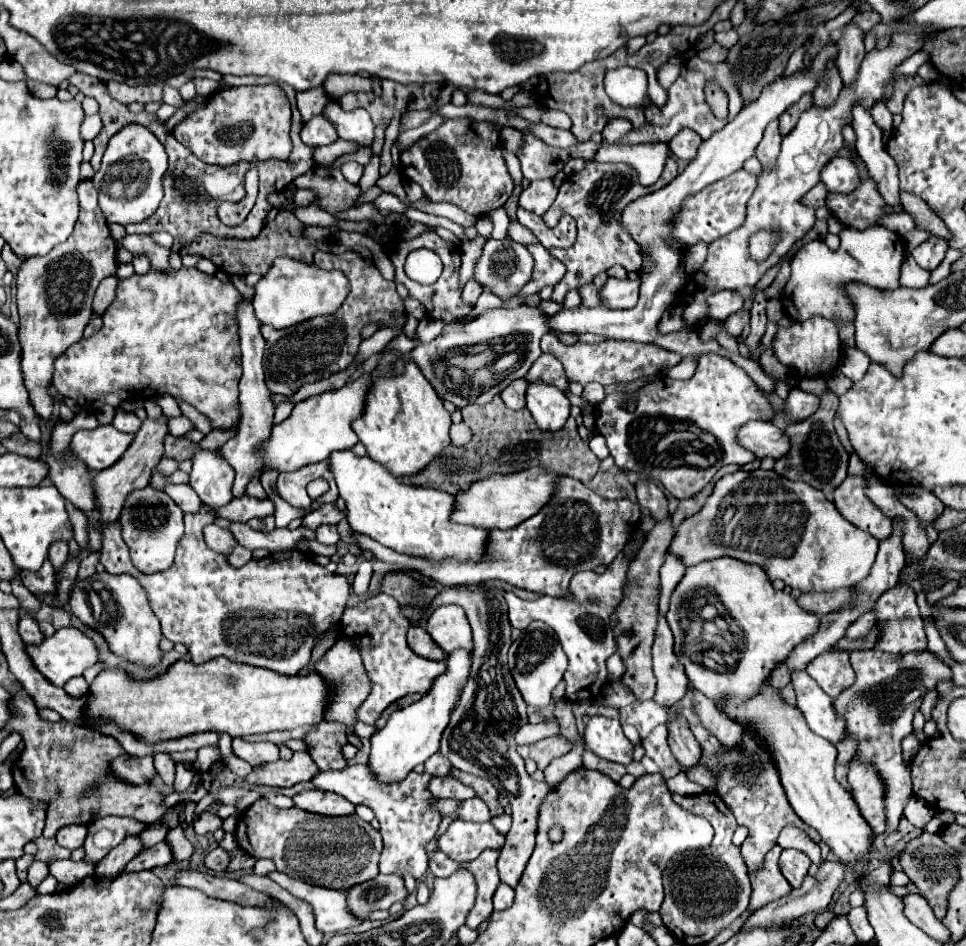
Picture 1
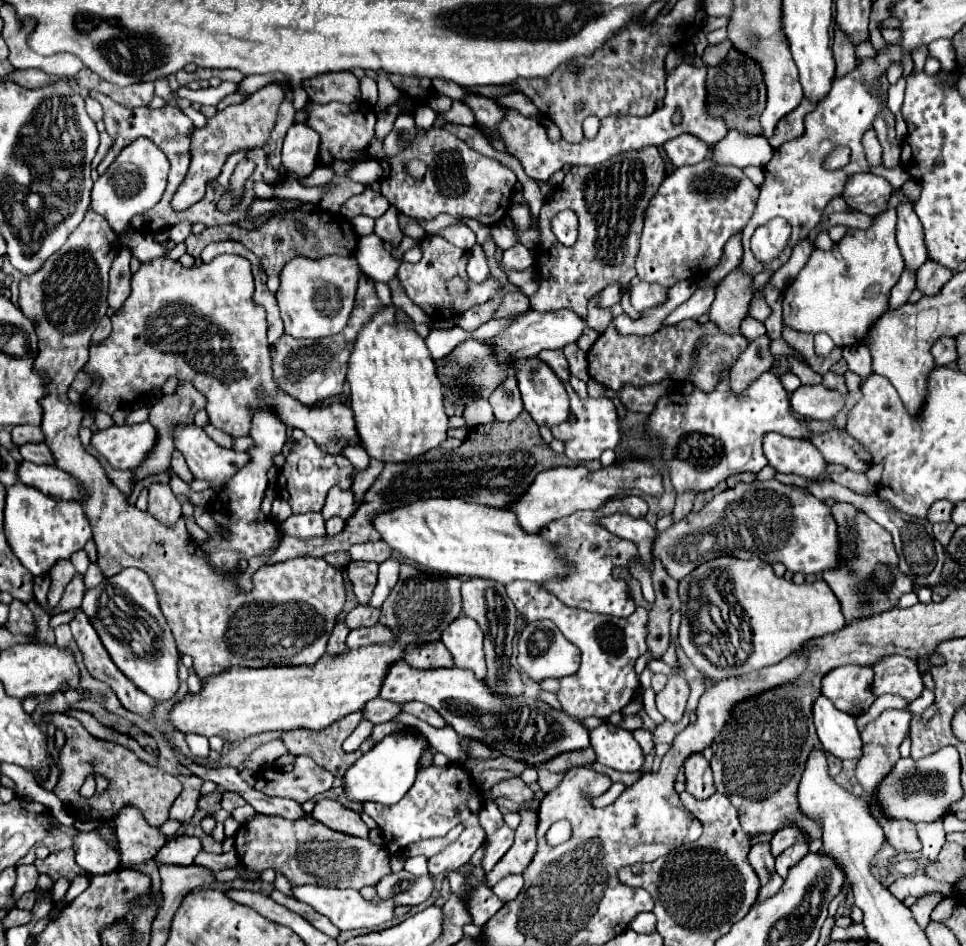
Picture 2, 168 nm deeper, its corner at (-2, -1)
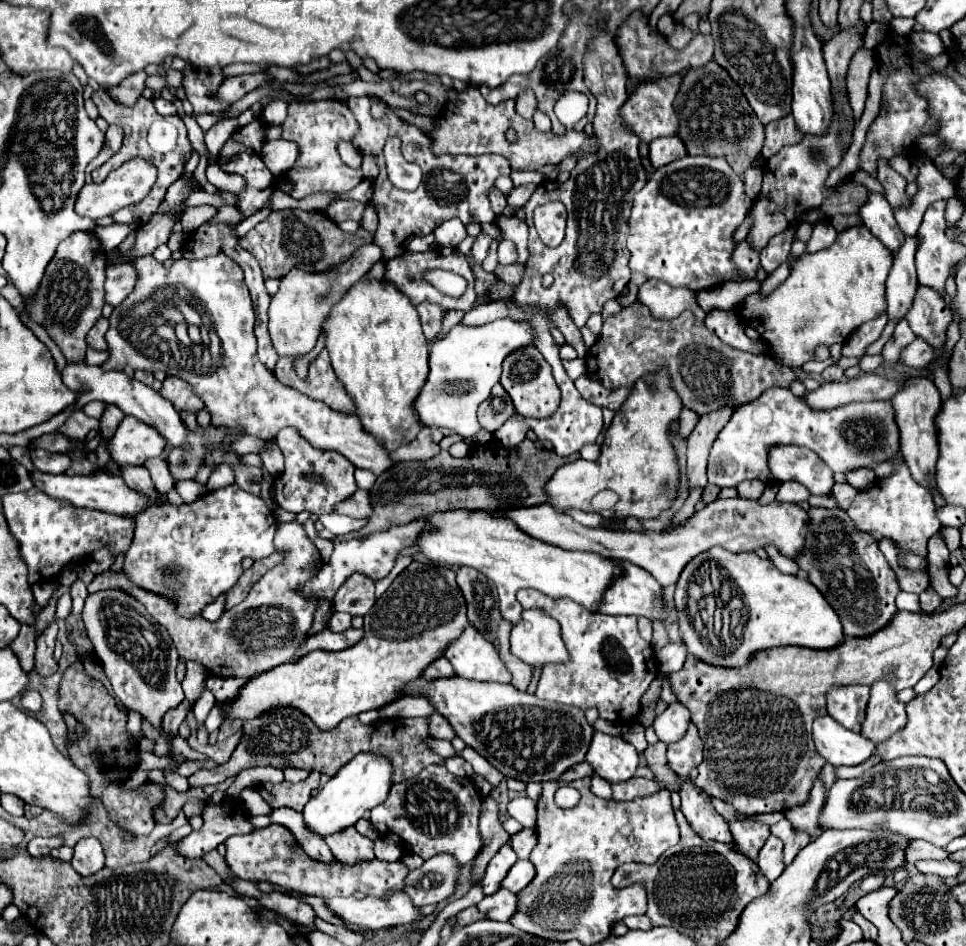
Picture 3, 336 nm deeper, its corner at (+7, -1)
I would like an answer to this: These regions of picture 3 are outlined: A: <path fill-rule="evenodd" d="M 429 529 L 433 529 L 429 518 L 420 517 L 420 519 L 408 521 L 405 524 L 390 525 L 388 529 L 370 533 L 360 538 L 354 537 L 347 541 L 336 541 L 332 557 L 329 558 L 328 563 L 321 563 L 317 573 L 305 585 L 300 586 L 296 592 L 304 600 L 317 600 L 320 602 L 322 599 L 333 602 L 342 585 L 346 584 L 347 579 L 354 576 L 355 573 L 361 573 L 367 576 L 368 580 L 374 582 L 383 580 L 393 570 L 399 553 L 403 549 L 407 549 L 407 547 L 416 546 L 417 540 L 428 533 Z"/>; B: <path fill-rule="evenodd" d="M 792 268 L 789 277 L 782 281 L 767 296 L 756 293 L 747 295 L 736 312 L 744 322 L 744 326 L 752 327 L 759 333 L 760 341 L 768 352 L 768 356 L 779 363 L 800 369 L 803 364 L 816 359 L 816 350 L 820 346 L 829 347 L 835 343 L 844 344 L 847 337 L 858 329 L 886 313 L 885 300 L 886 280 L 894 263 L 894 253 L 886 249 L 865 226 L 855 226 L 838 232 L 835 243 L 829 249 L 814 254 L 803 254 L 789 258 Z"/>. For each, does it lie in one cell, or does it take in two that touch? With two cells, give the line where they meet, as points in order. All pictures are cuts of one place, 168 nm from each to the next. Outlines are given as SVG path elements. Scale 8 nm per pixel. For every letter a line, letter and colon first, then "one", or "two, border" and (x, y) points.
A: one
B: one

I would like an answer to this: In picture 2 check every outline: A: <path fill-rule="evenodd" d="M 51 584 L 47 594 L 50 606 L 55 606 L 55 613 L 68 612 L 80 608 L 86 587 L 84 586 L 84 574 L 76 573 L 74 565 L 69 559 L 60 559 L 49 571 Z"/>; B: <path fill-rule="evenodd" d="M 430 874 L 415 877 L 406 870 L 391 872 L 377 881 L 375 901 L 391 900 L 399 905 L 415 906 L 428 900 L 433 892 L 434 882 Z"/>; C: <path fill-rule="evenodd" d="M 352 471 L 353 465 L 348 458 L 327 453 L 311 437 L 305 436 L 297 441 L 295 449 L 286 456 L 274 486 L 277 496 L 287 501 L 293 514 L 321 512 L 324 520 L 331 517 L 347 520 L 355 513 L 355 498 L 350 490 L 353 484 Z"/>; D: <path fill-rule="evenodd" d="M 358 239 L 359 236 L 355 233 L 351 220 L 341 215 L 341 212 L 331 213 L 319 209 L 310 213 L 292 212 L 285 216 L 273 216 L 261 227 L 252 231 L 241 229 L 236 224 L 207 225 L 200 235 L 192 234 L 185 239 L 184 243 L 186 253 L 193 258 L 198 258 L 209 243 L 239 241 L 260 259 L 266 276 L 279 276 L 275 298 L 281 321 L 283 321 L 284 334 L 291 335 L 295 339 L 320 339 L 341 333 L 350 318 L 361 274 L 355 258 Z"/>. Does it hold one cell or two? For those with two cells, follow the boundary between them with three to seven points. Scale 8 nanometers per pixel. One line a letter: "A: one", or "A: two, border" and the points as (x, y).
A: two, border (76, 573), (70, 578), (63, 589), (57, 606)
B: one
C: two, border (349, 490), (342, 489), (336, 485), (332, 486), (326, 493), (321, 512)
D: two, border (354, 256), (342, 256), (337, 253), (310, 258), (297, 255), (279, 271), (279, 275)

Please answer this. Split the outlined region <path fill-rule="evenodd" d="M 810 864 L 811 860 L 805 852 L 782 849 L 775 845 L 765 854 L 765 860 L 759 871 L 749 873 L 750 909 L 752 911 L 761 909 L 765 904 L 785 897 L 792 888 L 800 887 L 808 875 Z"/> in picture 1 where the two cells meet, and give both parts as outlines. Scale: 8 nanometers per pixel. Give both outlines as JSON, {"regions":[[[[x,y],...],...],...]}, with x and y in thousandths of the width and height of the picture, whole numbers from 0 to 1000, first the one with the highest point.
{"regions":[[[[802,893],[792,903],[789,916],[784,922],[775,923],[777,949],[775,959],[778,963],[788,961],[792,956],[813,948],[820,941],[806,918],[806,906],[810,896]]],[[[810,897],[806,906],[807,922],[820,939],[826,939],[836,925],[840,909],[833,901],[824,897]]]]}

